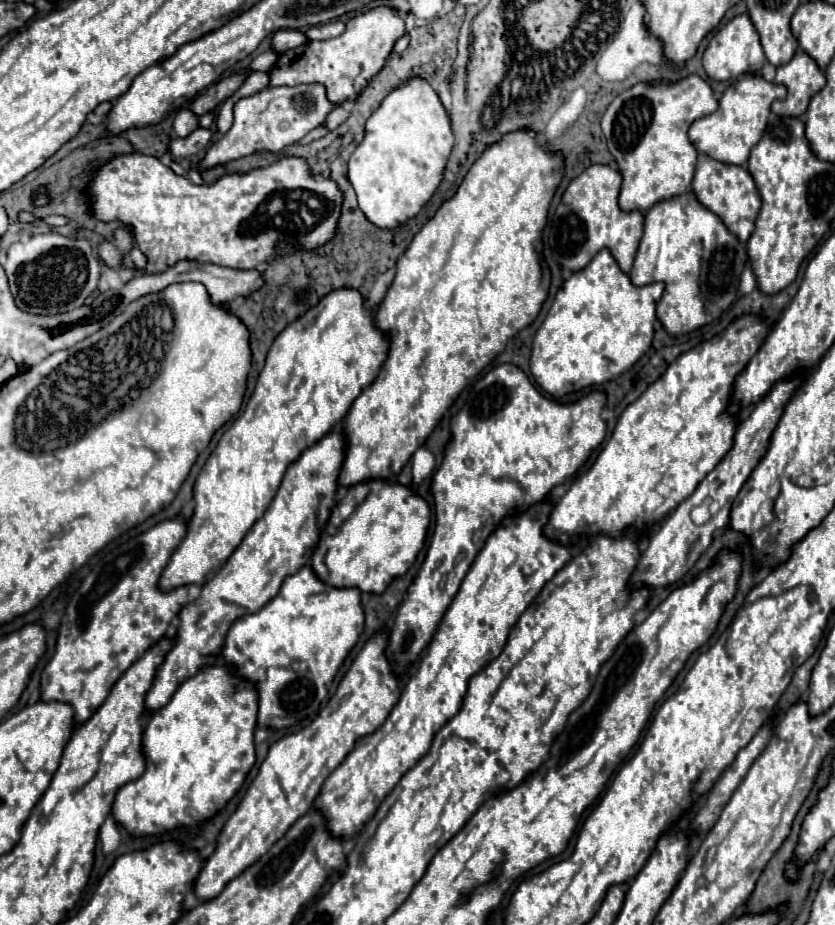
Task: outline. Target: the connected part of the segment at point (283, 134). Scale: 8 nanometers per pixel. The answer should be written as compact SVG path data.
M297 85L297 87L273 87L263 89L251 97L243 97L235 103L235 121L233 127L223 135L221 141L211 145L205 157L197 165L189 165L189 169L213 169L225 165L229 161L259 153L271 151L277 153L287 145L297 143L311 129L319 127L327 113L335 109L333 103L327 101L325 89L321 85Z

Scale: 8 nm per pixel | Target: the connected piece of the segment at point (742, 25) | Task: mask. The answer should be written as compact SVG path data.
M741 13L737 17L733 17L729 23L725 23L709 41L709 47L703 53L703 67L707 71L707 75L711 79L717 81L727 81L727 79L735 79L739 75L747 75L747 73L755 73L763 67L763 47L759 41L759 33L753 27L753 21L749 19L747 13Z

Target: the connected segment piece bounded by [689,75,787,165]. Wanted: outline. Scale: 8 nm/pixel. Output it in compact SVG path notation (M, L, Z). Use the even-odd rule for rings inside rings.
M761 75L741 77L727 87L727 91L719 101L719 109L715 113L697 119L689 127L689 139L697 147L697 151L707 153L717 161L731 163L731 165L745 165L751 149L763 137L771 113L771 103L775 99L783 99L785 95L787 95L785 85L765 81Z

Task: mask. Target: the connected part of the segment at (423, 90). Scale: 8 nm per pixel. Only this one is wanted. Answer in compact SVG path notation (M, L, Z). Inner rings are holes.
M411 77L393 89L367 119L365 139L349 159L349 181L367 219L389 229L415 217L439 187L451 147L451 119L429 81Z

